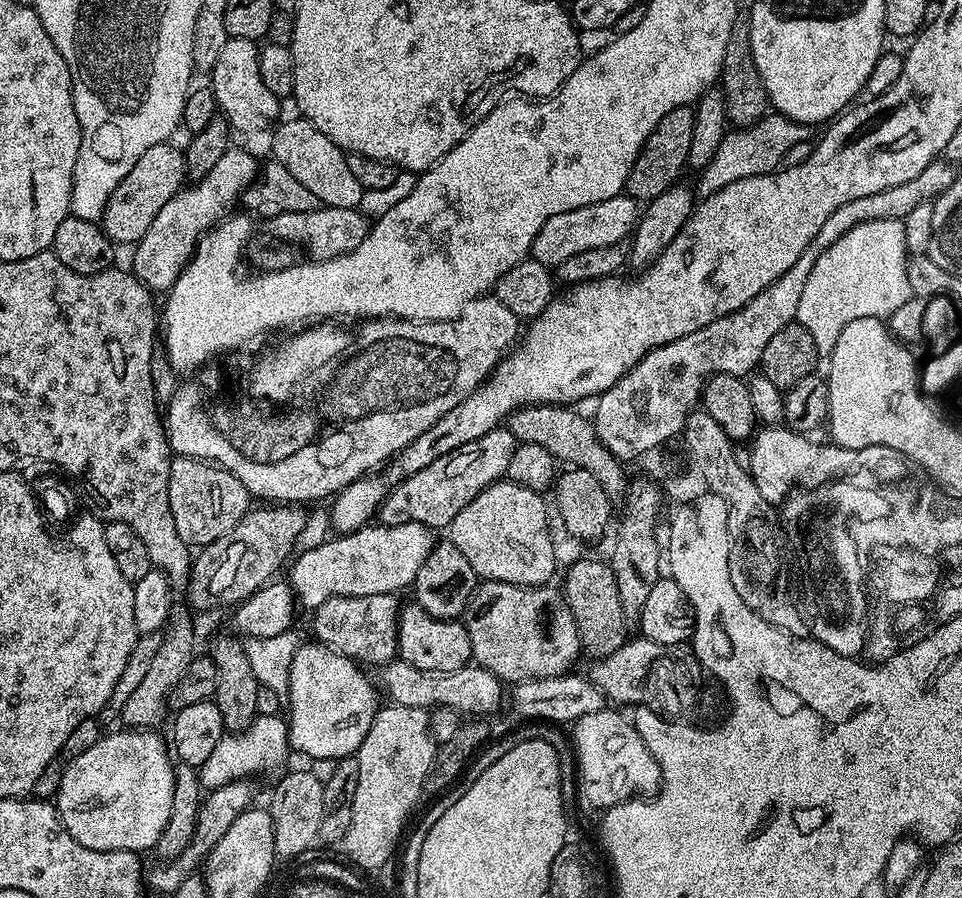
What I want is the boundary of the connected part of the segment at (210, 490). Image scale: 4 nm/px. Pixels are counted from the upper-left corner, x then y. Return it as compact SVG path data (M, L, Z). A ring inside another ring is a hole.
M176 456L170 466L170 482L168 483L170 498L170 514L174 514L174 526L178 530L178 538L190 546L203 546L230 534L242 522L244 515L250 511L250 493L234 474L230 474L219 464L206 460L198 460L195 456Z

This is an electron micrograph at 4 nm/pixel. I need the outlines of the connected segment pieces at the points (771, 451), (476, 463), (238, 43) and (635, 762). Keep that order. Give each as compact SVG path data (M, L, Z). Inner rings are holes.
M787 426L761 427L751 437L751 444L752 453L749 454L748 460L746 456L746 467L752 474L752 481L758 486L758 494L762 494L762 498L766 498L766 502L770 502L774 506L783 505L788 498L788 493L793 491L794 486L827 484L828 481L840 478L840 468L844 468L844 464L848 464L848 460L852 460L852 456L848 456L848 448L843 448L831 442L815 444L812 438L794 432Z
M507 426L491 428L486 434L482 434L482 438L474 438L474 442L466 442L450 450L450 454L442 454L442 458L418 470L418 474L404 476L389 491L384 503L381 504L378 513L379 523L418 522L433 530L447 529L458 510L462 510L462 506L478 498L478 494L482 494L484 488L489 488L507 473L517 443Z
M229 38L226 46L222 46L222 54L218 54L218 62L214 62L210 73L210 87L219 115L235 131L237 128L240 132L267 133L277 123L276 115L280 112L281 101L274 94L270 94L266 82L262 82L262 74L258 74L259 57L257 41Z
M603 710L586 714L571 725L570 739L576 754L576 779L578 800L585 808L609 808L627 804L639 792L652 794L662 783L660 767L646 750L646 742L638 742L640 728L632 725L624 716Z

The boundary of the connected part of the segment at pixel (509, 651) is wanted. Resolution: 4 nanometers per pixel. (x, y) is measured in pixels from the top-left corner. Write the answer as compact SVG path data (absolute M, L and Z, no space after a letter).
M497 580L477 583L476 593L470 598L462 617L464 629L470 634L472 660L479 667L490 670L501 682L512 686L524 680L571 673L574 668L572 663L582 656L580 635L574 622L574 614L570 614L570 606L564 601L563 591L559 587L552 587L527 588Z

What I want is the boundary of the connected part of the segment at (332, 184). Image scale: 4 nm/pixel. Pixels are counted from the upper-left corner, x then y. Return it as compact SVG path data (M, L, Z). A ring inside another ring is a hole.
M295 119L286 121L284 125L281 123L271 133L275 163L286 166L286 170L290 170L290 174L294 174L302 186L309 188L310 194L314 194L321 205L329 208L359 208L364 187L350 171L344 149L330 142L330 138L326 138L326 134L322 134L322 130L315 128L310 121Z

